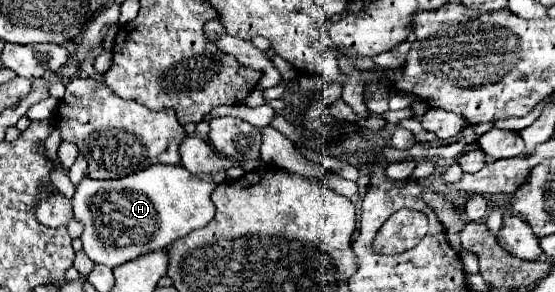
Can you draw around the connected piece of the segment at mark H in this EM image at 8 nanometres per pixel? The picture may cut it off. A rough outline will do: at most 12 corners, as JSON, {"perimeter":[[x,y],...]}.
{"perimeter":[[211,175],[85,177],[83,251],[113,269],[213,219]]}

